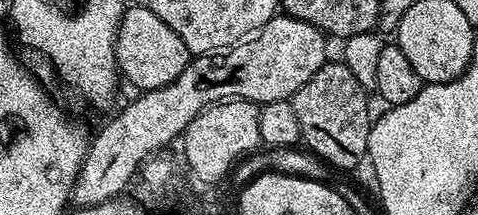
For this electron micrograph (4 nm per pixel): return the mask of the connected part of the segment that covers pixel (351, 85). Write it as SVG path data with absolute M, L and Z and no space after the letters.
M326 61L299 89L293 94L292 104L295 109L295 117L299 117L299 133L301 134L301 143L309 146L319 158L325 163L330 163L333 167L353 167L357 162L366 158L369 150L369 129L371 126L371 114L369 115L369 99L367 90L355 79L354 73L347 67L345 62Z

